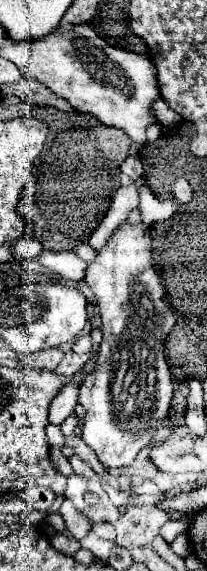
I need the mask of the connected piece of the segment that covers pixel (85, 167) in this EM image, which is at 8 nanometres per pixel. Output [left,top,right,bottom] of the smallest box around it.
[16,108,130,250]

